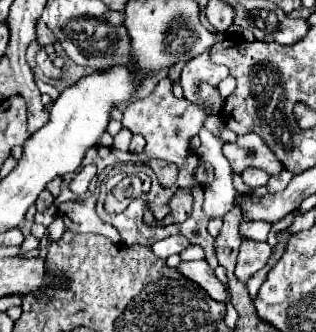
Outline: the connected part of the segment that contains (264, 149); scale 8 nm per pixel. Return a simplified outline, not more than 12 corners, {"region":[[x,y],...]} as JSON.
{"region":[[258,138],[224,144],[234,172],[248,166],[280,174],[282,162]]}

